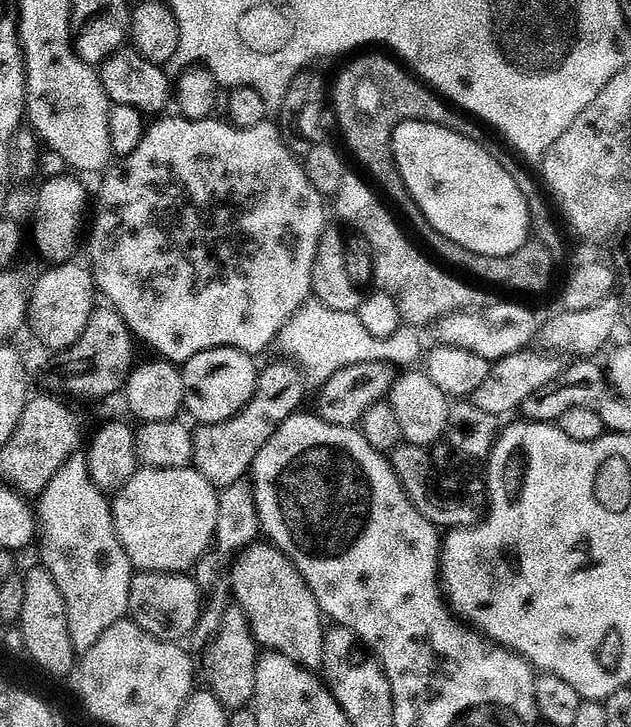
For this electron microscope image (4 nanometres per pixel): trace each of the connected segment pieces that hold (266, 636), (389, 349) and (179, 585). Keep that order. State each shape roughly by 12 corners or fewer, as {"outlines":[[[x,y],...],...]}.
{"outlines":[[[271,543],[235,557],[232,592],[257,645],[311,665],[320,604]],[[300,307],[278,348],[312,386],[362,362],[419,365],[417,329],[374,338],[355,312]],[[179,572],[132,577],[130,619],[180,644],[200,620],[202,589]]]}

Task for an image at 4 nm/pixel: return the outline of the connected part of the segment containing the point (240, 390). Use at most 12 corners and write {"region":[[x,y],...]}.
{"region":[[215,348],[182,365],[184,406],[201,425],[251,402],[256,363]]}

